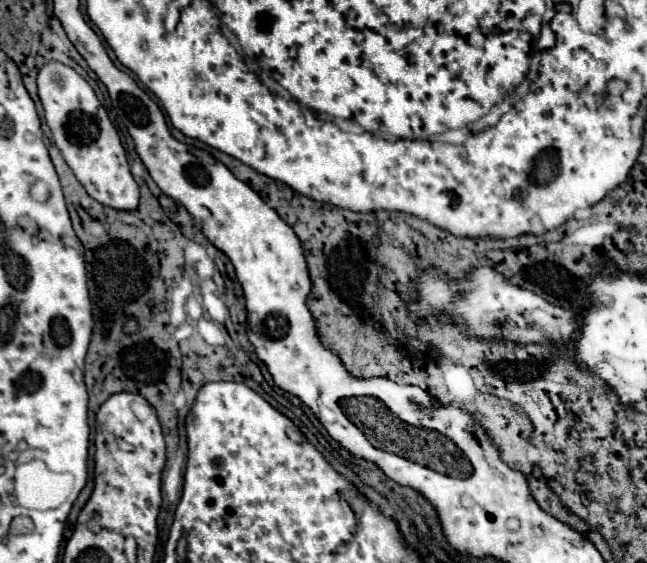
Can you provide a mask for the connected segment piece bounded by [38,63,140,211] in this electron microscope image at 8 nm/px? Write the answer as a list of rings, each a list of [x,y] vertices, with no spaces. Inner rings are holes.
[[[54,63],[38,73],[38,97],[42,101],[46,123],[52,131],[56,147],[88,195],[114,209],[136,209],[140,190],[130,173],[126,151],[112,121],[108,119],[106,109],[100,105],[88,81],[82,79],[74,69]]]

